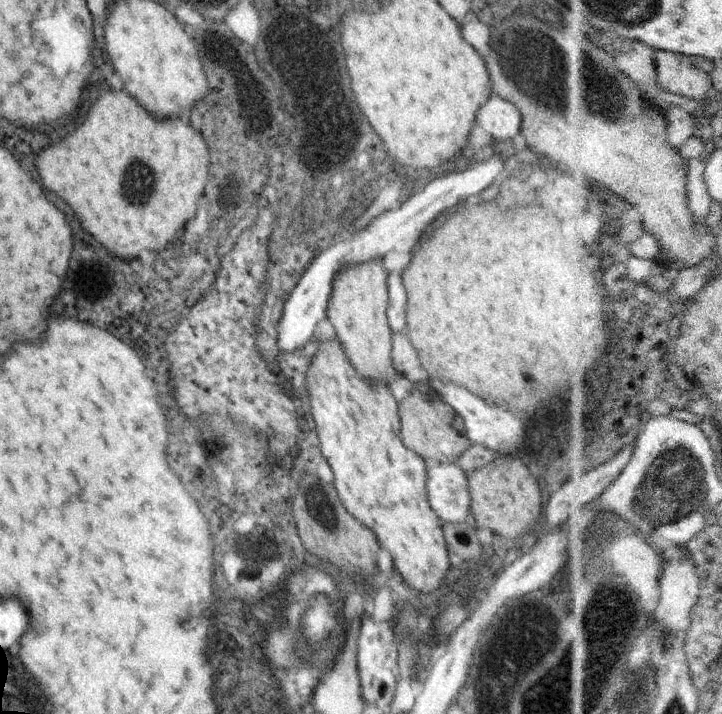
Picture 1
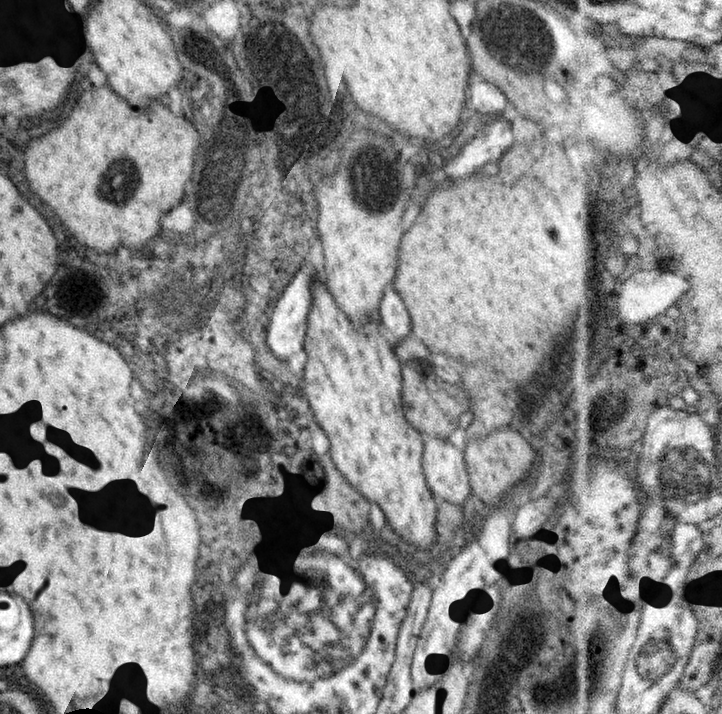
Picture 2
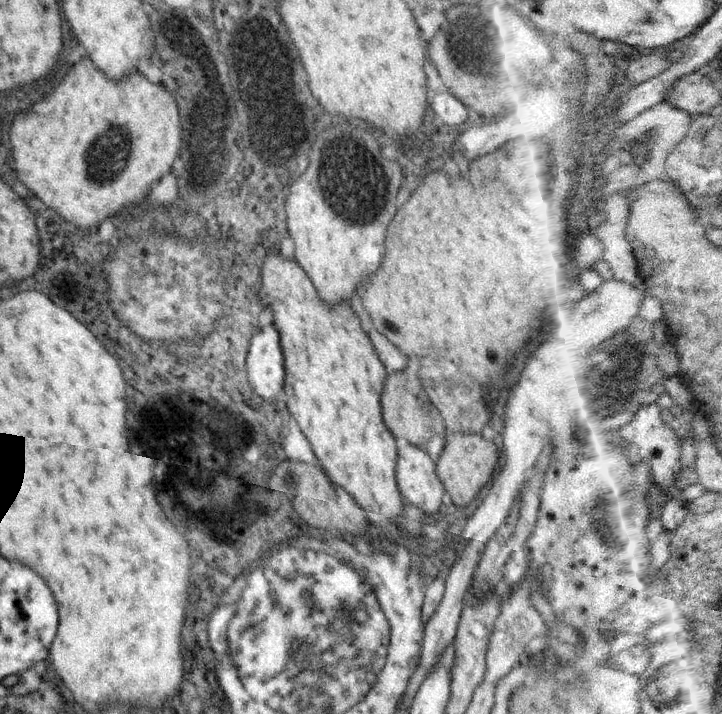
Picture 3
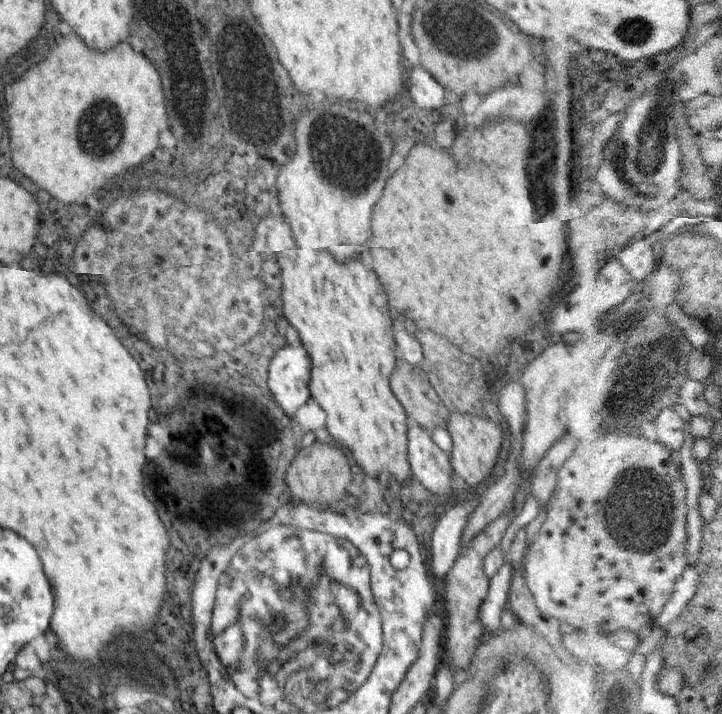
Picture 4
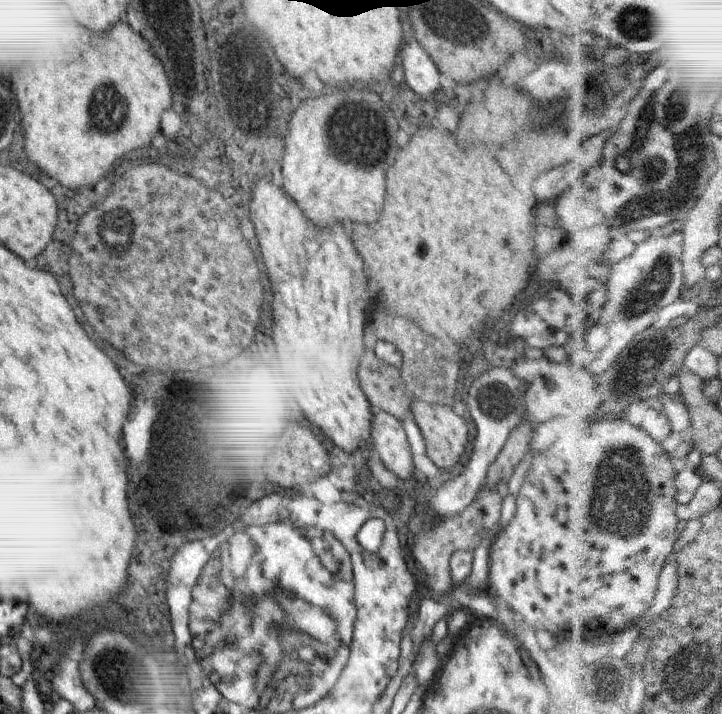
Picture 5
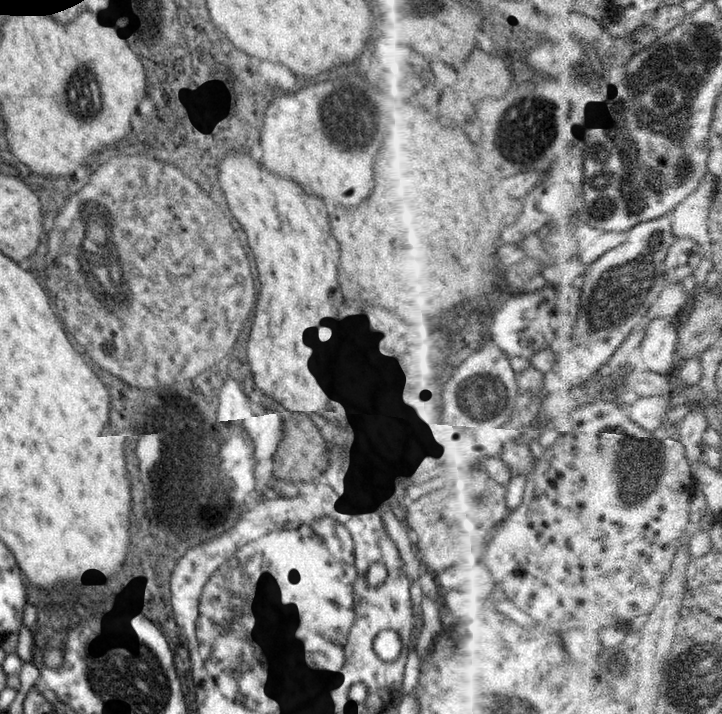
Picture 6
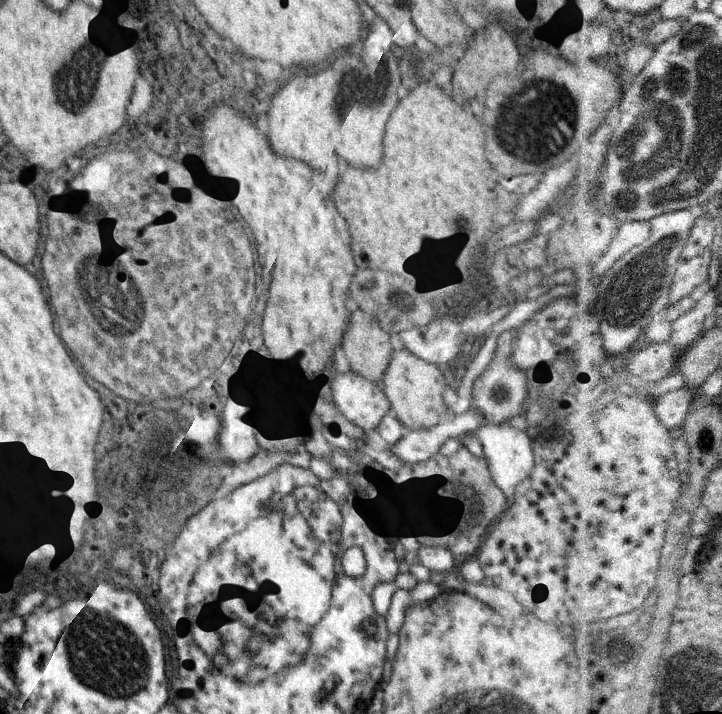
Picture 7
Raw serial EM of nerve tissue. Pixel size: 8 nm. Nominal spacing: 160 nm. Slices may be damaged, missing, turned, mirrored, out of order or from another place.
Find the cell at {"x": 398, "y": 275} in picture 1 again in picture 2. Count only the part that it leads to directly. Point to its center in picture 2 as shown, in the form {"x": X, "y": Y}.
{"x": 393, "y": 314}

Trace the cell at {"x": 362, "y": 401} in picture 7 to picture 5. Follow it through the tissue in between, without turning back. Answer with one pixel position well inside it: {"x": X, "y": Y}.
{"x": 390, "y": 442}

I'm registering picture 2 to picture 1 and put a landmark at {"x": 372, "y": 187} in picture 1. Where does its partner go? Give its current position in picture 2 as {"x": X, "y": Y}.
{"x": 377, "y": 175}

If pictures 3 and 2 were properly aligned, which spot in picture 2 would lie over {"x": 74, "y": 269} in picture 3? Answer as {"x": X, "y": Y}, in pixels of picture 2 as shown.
{"x": 80, "y": 275}

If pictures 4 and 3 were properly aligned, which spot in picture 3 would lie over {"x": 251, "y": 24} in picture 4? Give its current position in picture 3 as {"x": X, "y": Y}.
{"x": 254, "y": 30}

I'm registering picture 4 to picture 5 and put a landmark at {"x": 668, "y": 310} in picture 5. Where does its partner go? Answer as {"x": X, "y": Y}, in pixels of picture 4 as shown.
{"x": 682, "y": 310}

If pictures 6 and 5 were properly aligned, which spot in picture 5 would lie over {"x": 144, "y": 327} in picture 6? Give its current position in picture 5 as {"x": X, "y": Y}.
{"x": 157, "y": 322}

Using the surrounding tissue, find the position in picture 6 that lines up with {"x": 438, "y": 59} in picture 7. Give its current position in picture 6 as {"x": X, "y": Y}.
{"x": 417, "y": 63}

